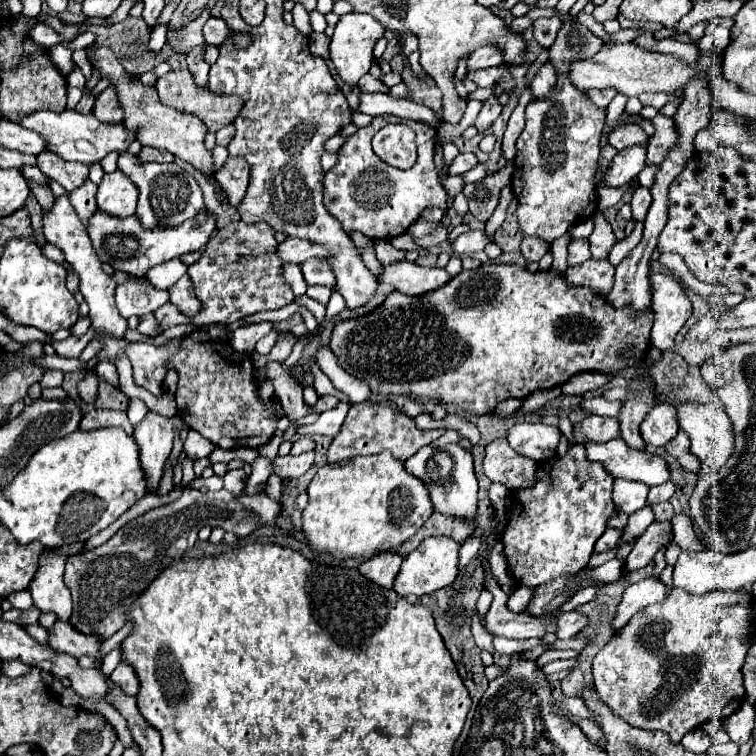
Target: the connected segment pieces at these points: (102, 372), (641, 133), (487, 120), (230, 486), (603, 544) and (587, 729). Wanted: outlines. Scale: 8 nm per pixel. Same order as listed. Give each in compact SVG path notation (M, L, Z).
M102 361L102 363L98 363L98 365L96 365L96 373L98 373L98 375L100 375L108 385L112 385L112 387L120 389L118 371L116 371L114 363L110 363L110 361Z
M620 125L608 139L608 143L616 149L622 151L626 147L635 144L643 144L647 141L647 134L639 125Z
M490 95L486 101L482 101L482 109L476 117L476 127L478 131L488 131L490 125L494 123L494 119L502 113L502 105L498 103L498 95Z
M232 469L224 475L224 489L234 491L234 493L242 493L244 481L246 481L246 473L242 469Z
M606 529L606 533L602 533L602 537L598 539L598 545L594 547L594 553L604 553L608 549L614 549L620 535L622 535L622 531L618 531L618 529Z
M581 719L578 725L586 733L586 737L590 737L590 741L594 741L602 751L606 751L606 737L594 722Z

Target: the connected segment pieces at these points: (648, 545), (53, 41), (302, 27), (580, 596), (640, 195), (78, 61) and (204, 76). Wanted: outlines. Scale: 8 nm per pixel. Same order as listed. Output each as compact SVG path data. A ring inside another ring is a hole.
M654 521L634 543L626 559L626 569L642 569L652 563L654 555L672 543L672 523L670 521Z
M38 23L31 30L31 37L37 45L46 48L51 48L65 41L61 35L44 23Z
M296 3L296 7L292 9L292 15L294 15L294 27L296 27L302 35L310 35L310 33L312 33L312 25L310 25L308 11L304 9L302 3Z
M599 585L598 587L587 587L580 589L576 594L568 601L566 601L561 607L561 612L568 612L574 610L576 607L589 602L594 598L599 589L604 585Z
M638 187L636 193L634 193L634 197L632 197L632 203L630 203L632 205L632 217L636 221L644 221L646 209L650 207L650 203L652 203L650 191L646 187Z
M79 49L72 51L72 60L81 69L86 80L90 77L92 67L88 62L86 49Z
M194 47L190 51L190 55L186 55L186 63L188 63L188 69L192 71L196 83L202 85L202 87L206 87L210 65L204 61L204 49L202 47Z

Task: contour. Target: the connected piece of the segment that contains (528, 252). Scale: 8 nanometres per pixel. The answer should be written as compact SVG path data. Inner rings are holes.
M524 237L522 241L522 255L526 261L540 261L548 251L552 243L538 241L538 237Z

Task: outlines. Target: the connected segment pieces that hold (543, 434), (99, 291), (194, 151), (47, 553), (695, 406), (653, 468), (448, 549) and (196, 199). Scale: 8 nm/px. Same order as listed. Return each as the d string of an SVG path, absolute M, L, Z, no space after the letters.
M522 421L510 429L508 443L516 453L530 457L536 463L544 463L556 457L560 437L562 433L556 425L542 425L542 423L534 425Z
M68 195L56 197L54 205L50 211L44 211L42 215L42 233L46 237L48 243L56 245L58 249L64 251L66 255L66 263L70 263L72 267L76 267L78 275L80 275L80 291L86 299L86 303L90 305L90 319L92 319L92 327L100 333L100 335L110 335L114 339L122 339L122 335L128 329L126 319L118 313L116 303L114 303L114 279L110 275L106 275L102 271L102 261L98 259L98 255L92 249L90 237L86 233L86 227L82 225L82 221L78 219L74 207L70 205Z
M94 45L94 59L90 61L100 73L102 77L110 77L110 83L118 87L118 97L120 97L120 105L124 109L124 125L132 131L138 133L138 141L142 145L148 147L158 147L158 149L166 149L172 155L180 157L182 161L190 163L194 169L198 169L200 173L204 173L206 177L214 175L214 161L212 161L212 151L208 151L204 147L204 135L206 135L206 125L202 125L202 121L194 115L188 113L178 113L174 107L166 107L158 101L158 93L154 87L142 85L138 79L134 79L130 73L126 73L122 69L122 65L118 63L118 59L114 57L114 53L108 47L102 45Z
M44 549L42 561L38 561L34 579L28 585L34 605L40 611L54 611L58 619L64 623L68 623L70 613L72 613L70 591L66 589L62 581L66 557L68 555L56 553L54 549Z
M686 401L678 407L678 415L680 415L680 427L688 433L692 445L690 451L700 459L702 467L700 471L704 473L716 473L732 455L734 451L734 431L732 431L732 423L728 413L724 411L724 407L716 405L716 403L696 403L696 401Z
M622 439L608 443L586 443L588 461L598 461L612 477L622 477L630 481L642 481L650 487L666 483L670 471L662 457L648 451L630 449Z
M428 537L424 539L408 557L402 561L402 569L394 581L394 591L400 597L416 595L422 597L436 589L450 585L458 575L458 549L460 543L454 543L452 537Z
M122 153L118 157L118 169L122 173L126 173L134 181L134 185L138 185L138 189L140 189L136 215L140 217L144 229L152 229L156 225L176 227L176 225L184 223L186 219L194 217L198 211L206 209L206 205L202 201L202 189L198 187L194 177L188 175L176 163L142 163L142 161L138 161L136 155Z

